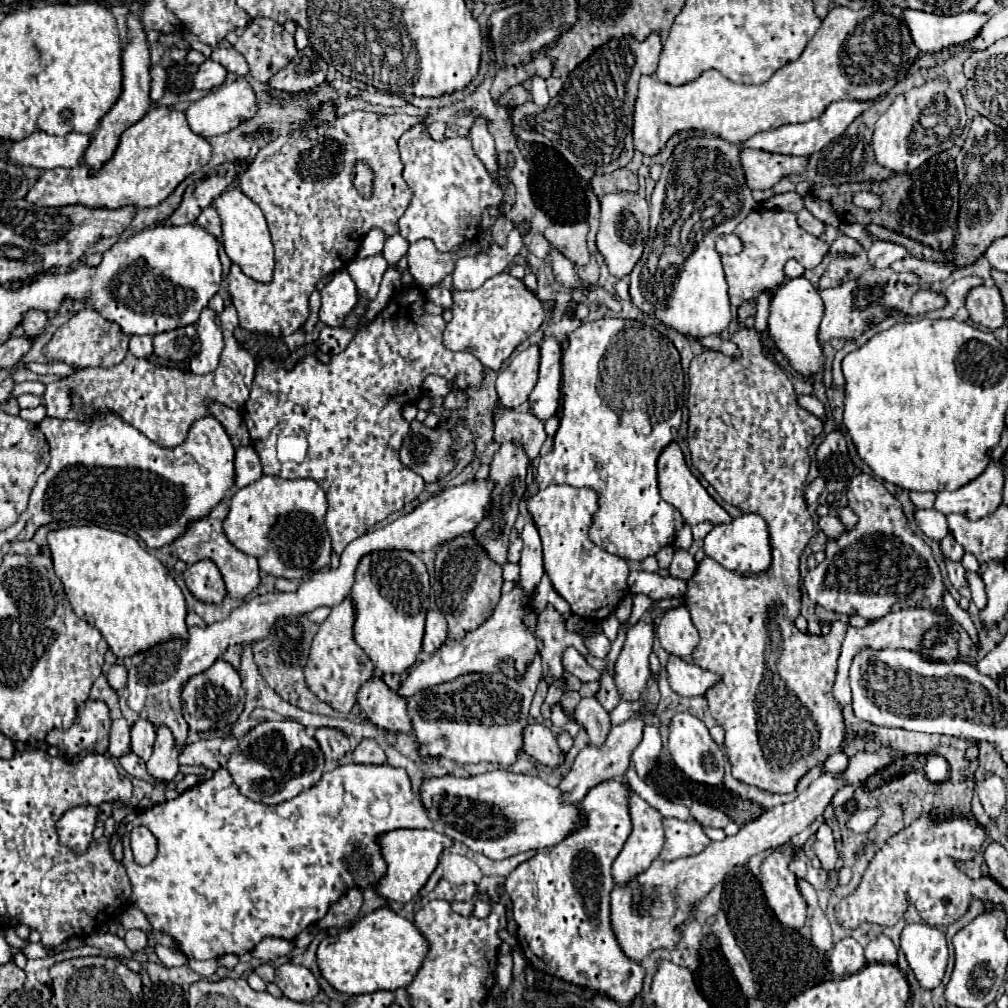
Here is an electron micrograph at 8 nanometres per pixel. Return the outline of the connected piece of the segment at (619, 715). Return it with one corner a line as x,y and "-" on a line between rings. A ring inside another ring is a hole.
620,700
620,704
610,712
612,726
624,724
626,722
626,712
638,712
638,710
640,710
638,702
624,702
624,700

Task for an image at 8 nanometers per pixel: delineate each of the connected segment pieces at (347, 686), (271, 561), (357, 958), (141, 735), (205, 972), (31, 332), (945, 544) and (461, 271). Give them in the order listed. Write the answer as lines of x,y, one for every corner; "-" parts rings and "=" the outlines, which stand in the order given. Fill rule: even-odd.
344,598
340,604
332,608
330,616
320,624
318,634
312,640
308,664
304,668
306,686
322,702
332,704
332,708
342,714
352,712
360,686
364,686
376,674
372,660
364,654
364,650
352,638
352,624
354,624
354,606
350,598
=
262,476
232,496
230,512
224,520
224,534
238,550
258,560
260,572
288,580
304,578
330,566
332,548
324,524
326,510
326,494
314,480
=
380,908
366,914
338,936
324,938
318,946
316,962
320,974
330,986
334,986
338,992
356,996
408,986
416,976
426,952
426,940
410,920
388,908
=
138,720
132,726
132,752
136,756
140,756
144,762
148,762
148,758
152,756
152,746
154,746
154,726
148,720
=
190,960
188,964
190,964
190,968
192,968
194,972
198,972
202,978
212,976
212,974
216,972
216,968
218,968
218,960
202,960
202,962
=
32,310
24,316
22,320
22,326
24,326
24,332
28,338
36,340
40,338
44,332
46,332
46,326
48,326
48,316
46,312
40,312
40,310
=
946,534
942,540
940,540
940,548
942,548
942,554
950,560
960,560
962,554
964,554
964,548
952,538
952,534
=
514,228
508,234
506,246
498,246
496,242
492,242
486,252
460,258
456,262
454,272
452,272
454,288
456,290
476,290
476,288
480,288
488,278
510,268
514,258
520,254
522,246
524,246
524,238
522,238
520,230

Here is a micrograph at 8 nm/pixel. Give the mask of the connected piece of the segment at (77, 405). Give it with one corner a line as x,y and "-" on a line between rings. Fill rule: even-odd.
232,306
224,308
220,320
224,330
224,350
220,356
220,364
214,372
206,376
196,376
192,372
156,366
148,360
140,360
134,358
132,354
126,354
124,362
108,370
104,368
76,370
74,374
48,384
44,394
44,406
48,410
48,416
66,420
72,416
73,407
78,419
88,422
88,416
92,420
94,416
114,412
158,446
164,448
180,446
180,442
184,442
184,438
188,436
192,422
196,422
196,418
210,416
208,402
220,402
224,406
240,410
250,396
248,384
252,386
256,362
252,354
234,338
234,326
238,326
236,310
-
58,384
69,384
70,390

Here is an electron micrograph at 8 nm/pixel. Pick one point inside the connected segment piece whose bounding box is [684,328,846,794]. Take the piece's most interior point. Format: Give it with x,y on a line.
749,438

